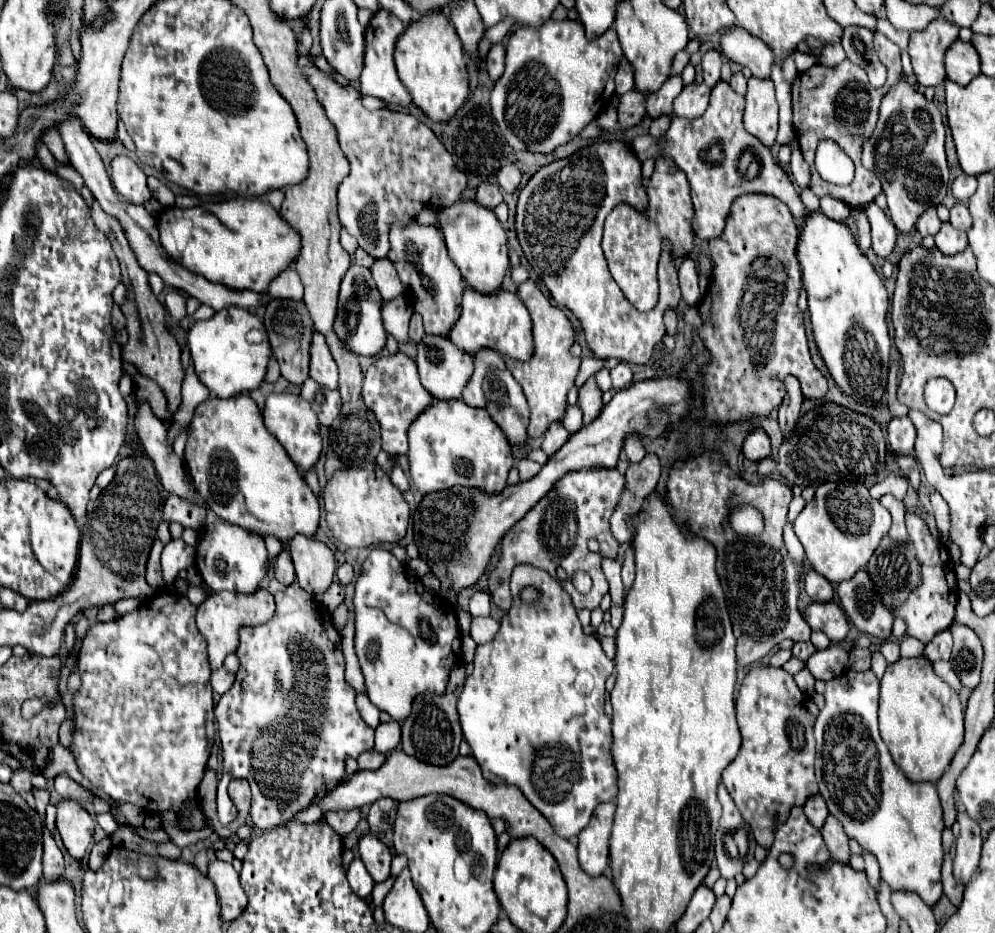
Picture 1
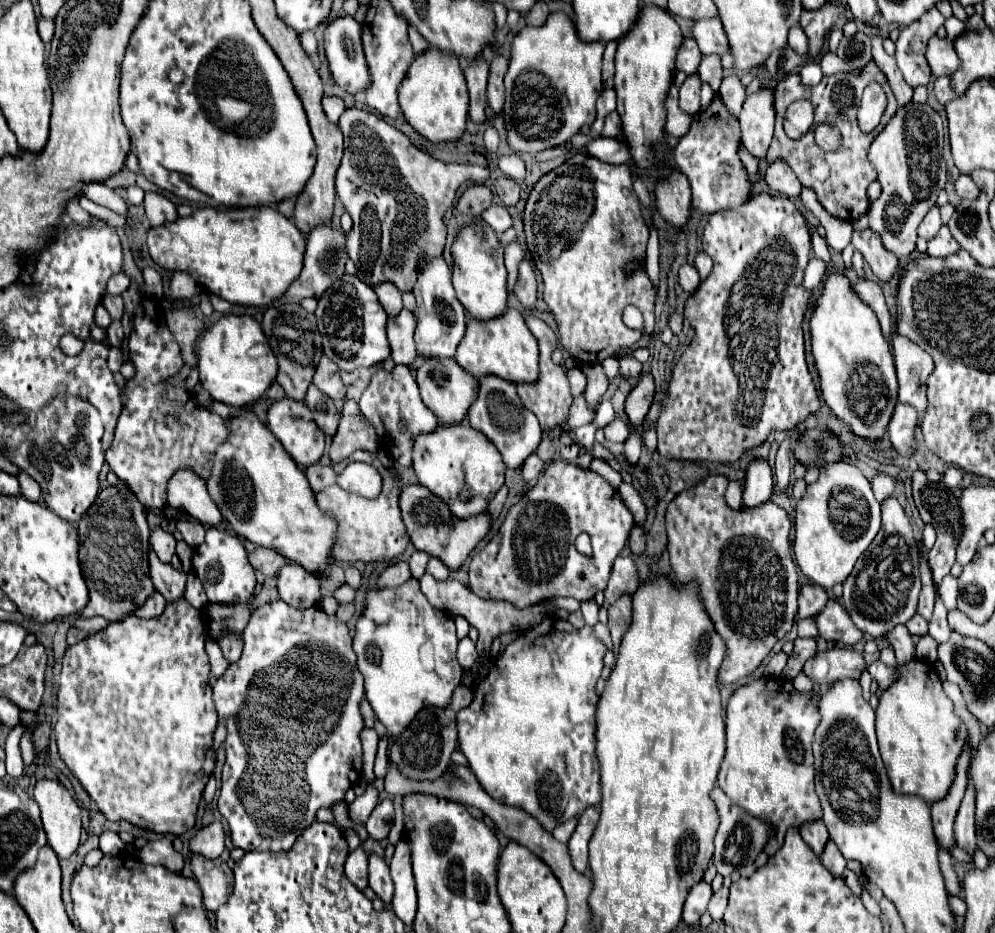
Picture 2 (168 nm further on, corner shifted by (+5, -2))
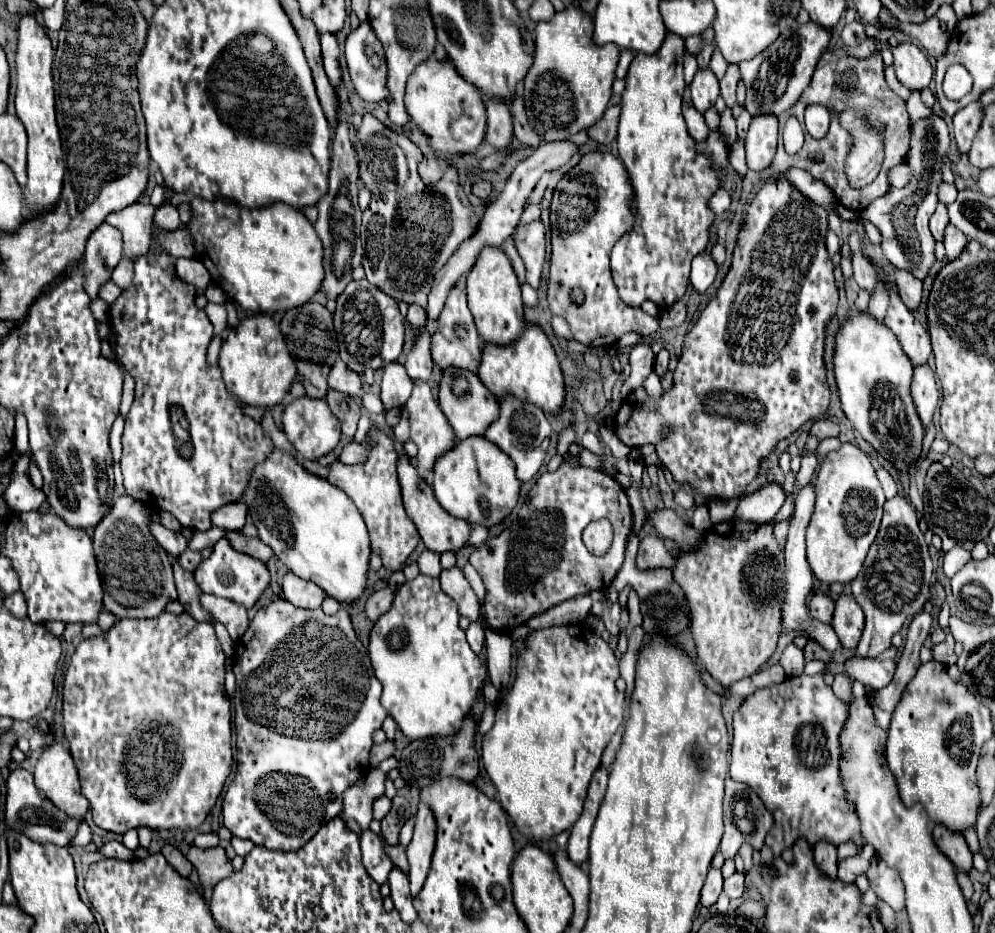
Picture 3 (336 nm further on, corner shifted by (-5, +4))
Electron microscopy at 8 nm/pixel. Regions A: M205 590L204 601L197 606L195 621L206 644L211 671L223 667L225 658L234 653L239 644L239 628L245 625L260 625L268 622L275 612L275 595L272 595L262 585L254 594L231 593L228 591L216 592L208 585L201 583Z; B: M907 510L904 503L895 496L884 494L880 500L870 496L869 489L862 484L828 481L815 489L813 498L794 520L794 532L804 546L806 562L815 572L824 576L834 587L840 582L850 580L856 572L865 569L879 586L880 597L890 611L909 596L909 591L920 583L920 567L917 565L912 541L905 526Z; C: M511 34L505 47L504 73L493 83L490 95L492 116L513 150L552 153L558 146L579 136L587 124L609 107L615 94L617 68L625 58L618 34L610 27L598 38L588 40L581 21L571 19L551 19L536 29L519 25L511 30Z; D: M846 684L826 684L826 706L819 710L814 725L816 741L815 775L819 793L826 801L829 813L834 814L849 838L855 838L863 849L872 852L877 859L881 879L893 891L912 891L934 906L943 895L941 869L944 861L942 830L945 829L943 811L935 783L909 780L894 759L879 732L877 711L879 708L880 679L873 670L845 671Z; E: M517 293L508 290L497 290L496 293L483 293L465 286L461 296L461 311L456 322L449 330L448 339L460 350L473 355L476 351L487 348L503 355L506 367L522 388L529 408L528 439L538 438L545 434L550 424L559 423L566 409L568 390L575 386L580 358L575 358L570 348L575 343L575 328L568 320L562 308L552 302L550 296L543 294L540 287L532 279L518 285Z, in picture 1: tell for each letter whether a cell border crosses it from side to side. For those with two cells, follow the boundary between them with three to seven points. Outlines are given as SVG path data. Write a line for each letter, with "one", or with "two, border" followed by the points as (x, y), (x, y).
A: one
B: two, border (879, 500), (879, 504), (890, 515), (890, 527), (873, 551), (865, 568)
C: one
D: one
E: two, border (517, 292), (530, 316), (532, 324), (532, 351), (525, 360), (503, 355)

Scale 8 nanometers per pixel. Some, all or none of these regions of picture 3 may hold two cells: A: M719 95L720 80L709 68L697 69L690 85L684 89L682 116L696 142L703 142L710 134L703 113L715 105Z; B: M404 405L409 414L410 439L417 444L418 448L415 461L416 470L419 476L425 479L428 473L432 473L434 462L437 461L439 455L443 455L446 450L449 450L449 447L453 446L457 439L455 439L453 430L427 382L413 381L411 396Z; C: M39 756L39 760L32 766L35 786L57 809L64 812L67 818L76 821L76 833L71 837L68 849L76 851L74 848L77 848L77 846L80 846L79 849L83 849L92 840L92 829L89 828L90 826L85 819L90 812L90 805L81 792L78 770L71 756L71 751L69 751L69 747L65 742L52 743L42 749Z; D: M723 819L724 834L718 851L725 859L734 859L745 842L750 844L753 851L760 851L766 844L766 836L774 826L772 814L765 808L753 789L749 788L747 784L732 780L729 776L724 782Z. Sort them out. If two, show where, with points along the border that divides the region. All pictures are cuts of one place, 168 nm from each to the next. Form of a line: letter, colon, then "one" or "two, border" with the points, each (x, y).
A: two, border (689, 87), (692, 105), (702, 113)
B: one
C: one
D: one

